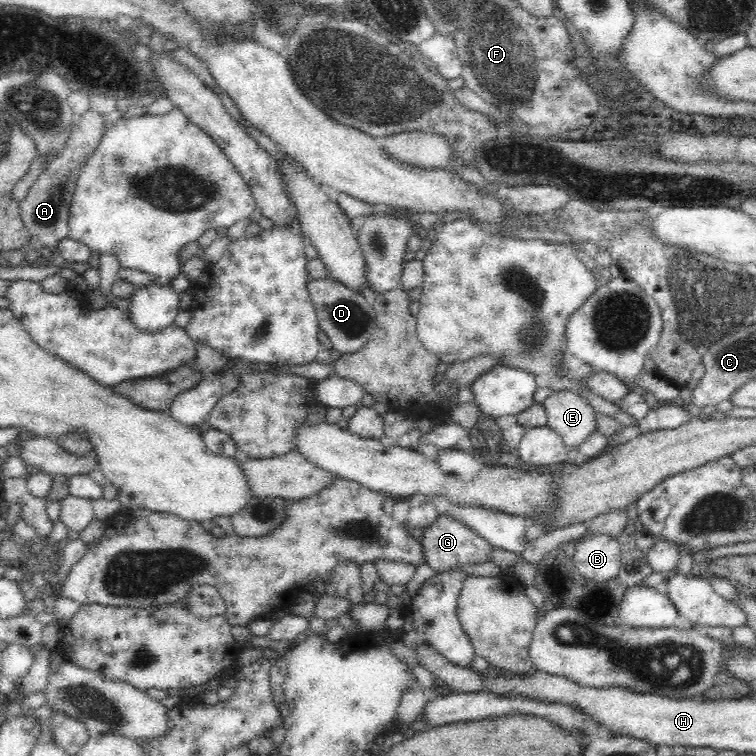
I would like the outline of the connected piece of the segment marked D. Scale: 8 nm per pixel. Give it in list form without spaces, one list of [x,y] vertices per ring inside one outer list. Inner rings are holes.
[[[309,278],[306,290],[317,315],[319,330],[327,334],[334,350],[340,354],[352,354],[371,339],[376,328],[376,314],[360,292],[357,293],[334,278],[316,280]]]

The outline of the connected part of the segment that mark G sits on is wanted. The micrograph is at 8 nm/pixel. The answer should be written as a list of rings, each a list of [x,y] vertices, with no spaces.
[[[441,511],[436,521],[428,529],[424,529],[424,534],[419,544],[423,549],[425,564],[435,573],[452,571],[452,569],[458,569],[459,566],[464,565],[492,562],[490,554],[495,549],[486,539],[482,539],[482,536],[468,528],[468,525]]]

